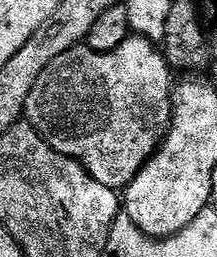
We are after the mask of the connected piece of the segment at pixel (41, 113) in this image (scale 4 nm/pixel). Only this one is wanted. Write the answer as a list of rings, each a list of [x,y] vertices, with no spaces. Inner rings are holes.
[[[130,37],[119,49],[99,53],[74,49],[60,55],[35,81],[31,97],[27,97],[24,118],[59,153],[79,161],[99,181],[112,191],[120,192],[143,169],[143,165],[161,145],[169,124],[173,122],[175,72],[165,59],[162,48],[152,39]]]

